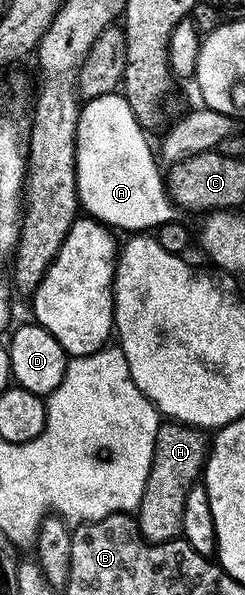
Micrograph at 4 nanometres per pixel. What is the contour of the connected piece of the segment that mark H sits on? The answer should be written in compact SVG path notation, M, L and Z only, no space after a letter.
M175 422L161 423L150 478L146 482L146 494L142 494L138 513L140 534L149 544L165 544L183 537L182 518L186 514L186 498L190 496L190 490L201 483L208 466L209 451L209 437L198 428Z

